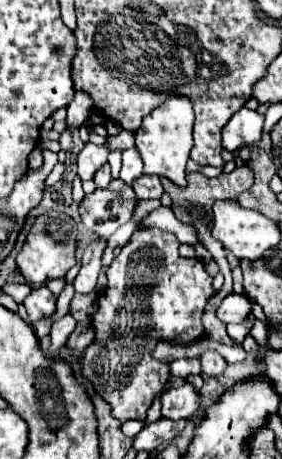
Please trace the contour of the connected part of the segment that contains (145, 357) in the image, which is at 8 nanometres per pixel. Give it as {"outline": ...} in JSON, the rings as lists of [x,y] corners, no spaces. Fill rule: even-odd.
{"outline":[[[139,226],[139,228],[135,228],[135,232],[131,234],[129,242],[121,248],[121,254],[115,256],[113,262],[111,262],[111,266],[107,268],[107,280],[109,280],[109,288],[107,288],[103,294],[99,294],[97,314],[93,316],[93,328],[95,328],[95,336],[97,336],[97,338],[95,338],[95,342],[85,350],[85,354],[81,356],[83,374],[93,382],[95,390],[97,390],[97,392],[99,392],[99,394],[101,394],[101,396],[113,406],[113,416],[115,416],[119,422],[129,420],[129,418],[145,420],[145,414],[147,414],[147,410],[149,410],[153,398],[165,388],[163,384],[165,384],[165,380],[169,378],[169,366],[165,366],[163,362],[153,360],[153,358],[151,358],[151,350],[153,350],[155,344],[161,342],[161,340],[175,340],[175,342],[179,342],[179,344],[191,344],[191,342],[195,342],[195,340],[203,334],[205,328],[203,328],[203,324],[201,324],[201,314],[203,314],[203,310],[205,310],[207,300],[215,294],[215,292],[213,292],[213,286],[211,286],[211,280],[213,280],[213,278],[209,276],[209,272],[205,270],[205,264],[203,264],[201,260],[197,260],[197,258],[187,260],[187,258],[179,256],[179,240],[177,240],[175,234],[171,234],[171,232],[163,232],[163,230],[159,230],[159,228],[151,228],[151,226]]]}

